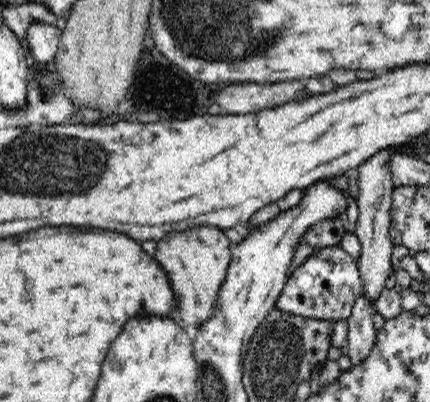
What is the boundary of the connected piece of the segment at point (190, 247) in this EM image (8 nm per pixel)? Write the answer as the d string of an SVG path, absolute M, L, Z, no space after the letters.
M198 225L184 229L182 232L170 232L164 240L158 242L156 260L160 262L162 270L166 271L166 278L174 289L174 297L176 297L176 305L178 305L177 311L186 324L195 324L198 328L214 314L217 296L231 261L232 247L233 243L226 237L224 231L212 225Z

